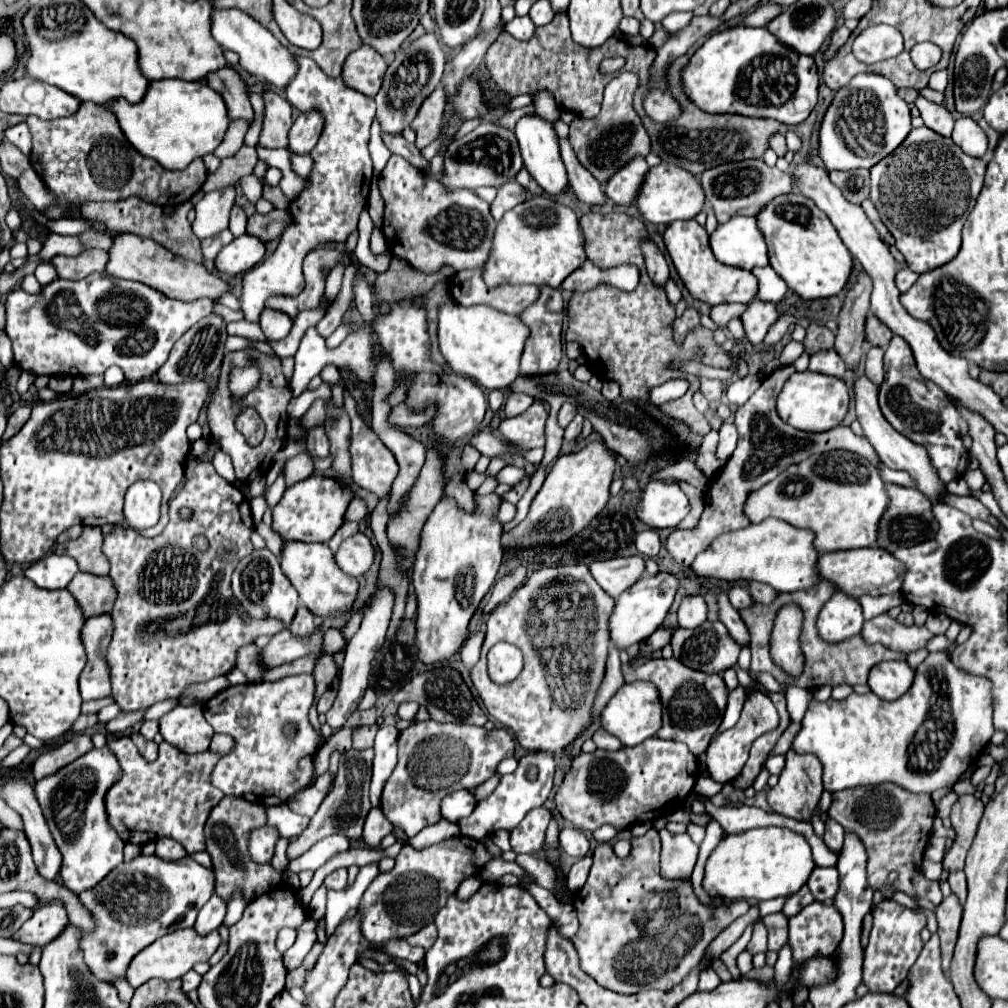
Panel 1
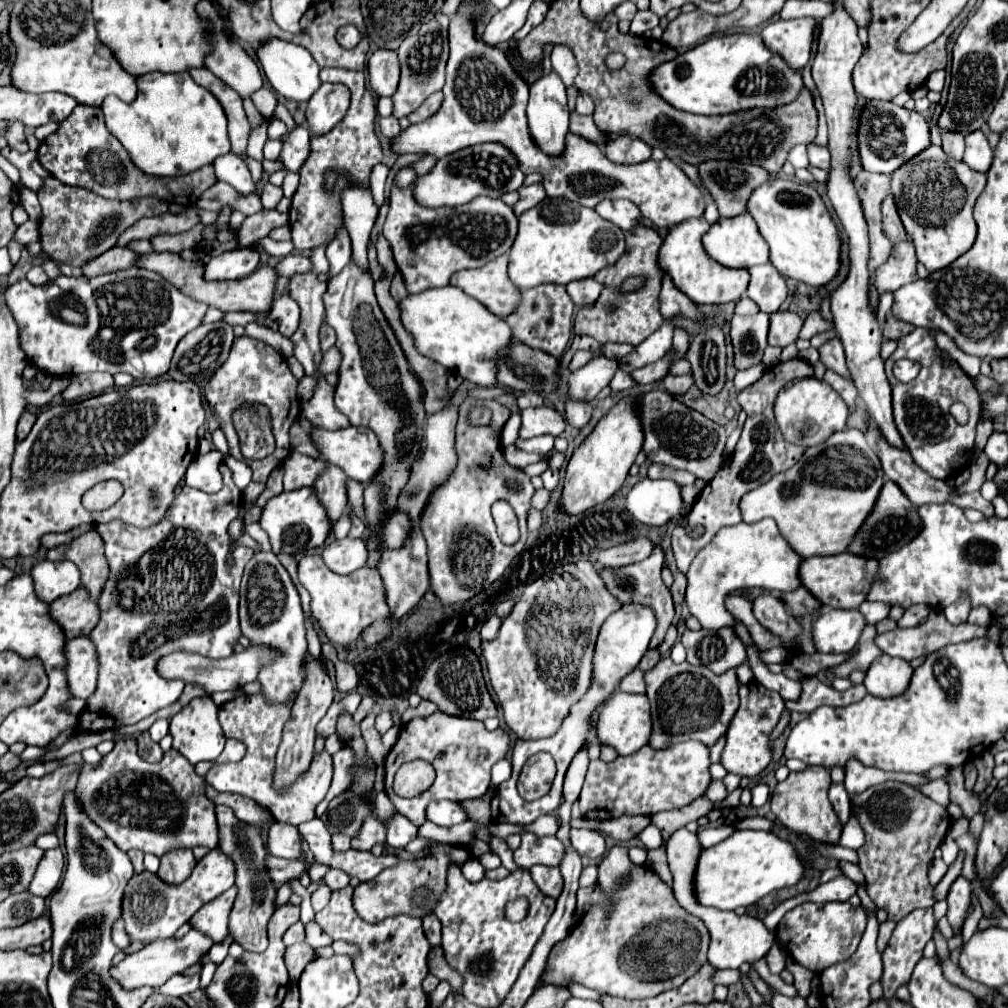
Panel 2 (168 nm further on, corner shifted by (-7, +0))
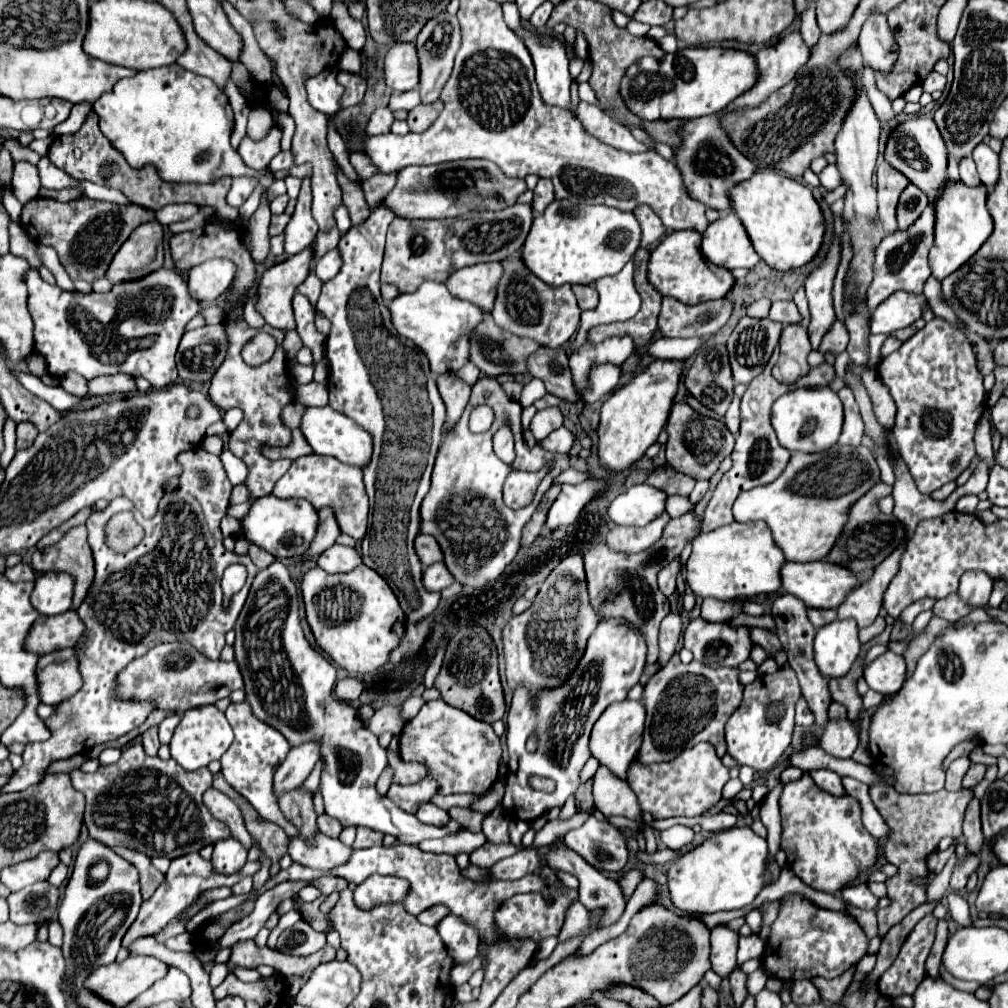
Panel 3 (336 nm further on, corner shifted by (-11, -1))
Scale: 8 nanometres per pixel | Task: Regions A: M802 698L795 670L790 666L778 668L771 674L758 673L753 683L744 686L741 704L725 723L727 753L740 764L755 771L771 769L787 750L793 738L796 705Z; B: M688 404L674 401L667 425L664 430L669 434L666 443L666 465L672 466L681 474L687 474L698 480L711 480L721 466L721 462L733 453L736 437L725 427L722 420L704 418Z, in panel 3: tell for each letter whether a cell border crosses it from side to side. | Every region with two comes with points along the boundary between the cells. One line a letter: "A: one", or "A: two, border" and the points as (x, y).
A: one
B: one

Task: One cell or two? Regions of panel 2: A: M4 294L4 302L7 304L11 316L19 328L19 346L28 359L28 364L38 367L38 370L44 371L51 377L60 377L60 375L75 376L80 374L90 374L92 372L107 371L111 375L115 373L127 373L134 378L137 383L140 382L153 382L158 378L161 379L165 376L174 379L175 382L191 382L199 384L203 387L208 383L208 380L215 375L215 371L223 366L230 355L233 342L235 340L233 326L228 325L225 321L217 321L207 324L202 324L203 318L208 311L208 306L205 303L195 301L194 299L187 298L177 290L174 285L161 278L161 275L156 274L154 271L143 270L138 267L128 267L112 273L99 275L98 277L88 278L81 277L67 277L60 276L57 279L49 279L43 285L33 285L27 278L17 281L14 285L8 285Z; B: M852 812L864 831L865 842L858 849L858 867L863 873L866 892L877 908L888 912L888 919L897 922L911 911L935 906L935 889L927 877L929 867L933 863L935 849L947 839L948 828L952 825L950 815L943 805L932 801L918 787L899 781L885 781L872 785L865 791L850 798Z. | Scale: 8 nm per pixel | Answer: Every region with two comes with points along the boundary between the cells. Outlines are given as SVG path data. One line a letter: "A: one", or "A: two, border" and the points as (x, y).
A: two, border (201, 324), (191, 330), (177, 344), (169, 363), (167, 375)
B: one

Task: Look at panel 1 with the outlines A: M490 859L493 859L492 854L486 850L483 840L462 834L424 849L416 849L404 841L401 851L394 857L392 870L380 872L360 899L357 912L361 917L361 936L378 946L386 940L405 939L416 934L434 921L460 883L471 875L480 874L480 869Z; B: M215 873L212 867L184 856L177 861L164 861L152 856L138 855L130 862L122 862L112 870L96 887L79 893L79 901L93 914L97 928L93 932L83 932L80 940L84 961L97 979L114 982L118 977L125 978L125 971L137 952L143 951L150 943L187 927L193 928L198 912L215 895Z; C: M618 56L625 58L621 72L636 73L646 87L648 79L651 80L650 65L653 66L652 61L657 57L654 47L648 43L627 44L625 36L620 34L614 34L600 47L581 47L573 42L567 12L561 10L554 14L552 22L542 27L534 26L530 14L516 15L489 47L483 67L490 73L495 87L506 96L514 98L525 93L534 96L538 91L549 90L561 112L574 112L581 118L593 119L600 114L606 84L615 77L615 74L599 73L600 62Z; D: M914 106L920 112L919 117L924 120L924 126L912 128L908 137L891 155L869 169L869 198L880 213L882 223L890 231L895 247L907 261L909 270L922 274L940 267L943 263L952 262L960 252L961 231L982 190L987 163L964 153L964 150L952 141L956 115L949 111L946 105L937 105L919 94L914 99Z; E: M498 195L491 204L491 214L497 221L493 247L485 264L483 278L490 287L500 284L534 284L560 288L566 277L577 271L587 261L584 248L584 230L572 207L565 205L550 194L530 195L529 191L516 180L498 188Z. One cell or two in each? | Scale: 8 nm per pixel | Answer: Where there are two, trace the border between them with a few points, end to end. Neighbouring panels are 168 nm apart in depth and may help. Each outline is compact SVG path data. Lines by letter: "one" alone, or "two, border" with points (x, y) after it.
A: one
B: one
C: two, border (536, 26), (531, 36), (525, 40), (514, 38), (507, 31), (505, 32)
D: two, border (924, 126), (926, 125), (942, 136), (950, 137)
E: two, border (530, 195), (511, 208), (497, 222)

